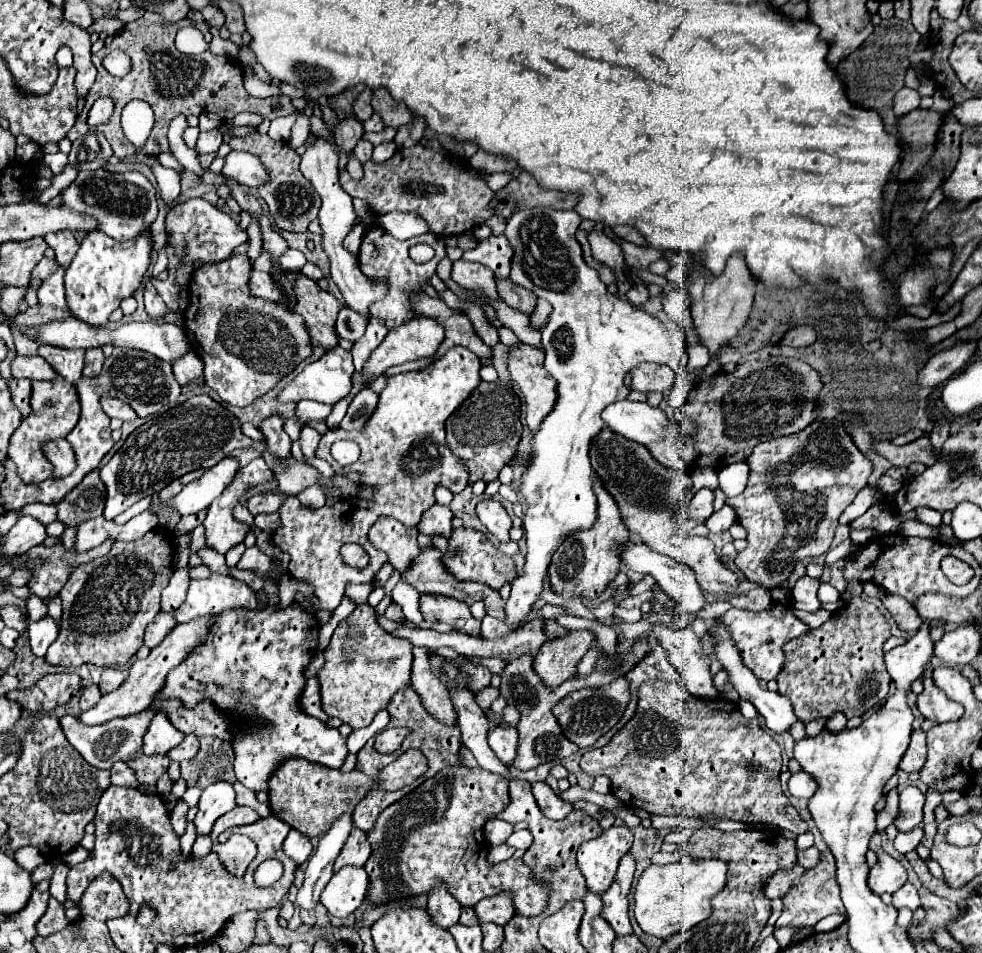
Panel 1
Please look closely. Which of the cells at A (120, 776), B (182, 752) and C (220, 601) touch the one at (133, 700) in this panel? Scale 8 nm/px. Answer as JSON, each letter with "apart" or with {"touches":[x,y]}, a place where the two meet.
{"A":"apart","B":"apart","C":{"touches":[197,618]}}

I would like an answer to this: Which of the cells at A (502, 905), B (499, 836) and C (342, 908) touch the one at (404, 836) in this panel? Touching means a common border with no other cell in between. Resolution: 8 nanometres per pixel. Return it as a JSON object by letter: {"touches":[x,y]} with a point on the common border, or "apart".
{"A":{"touches":[499,892]},"B":{"touches":[484,833]},"C":{"touches":[368,879]}}

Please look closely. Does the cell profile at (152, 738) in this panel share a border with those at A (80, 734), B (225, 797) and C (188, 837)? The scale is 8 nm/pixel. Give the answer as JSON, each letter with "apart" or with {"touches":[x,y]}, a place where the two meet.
{"A":{"touches":[147,729]},"B":"apart","C":"apart"}

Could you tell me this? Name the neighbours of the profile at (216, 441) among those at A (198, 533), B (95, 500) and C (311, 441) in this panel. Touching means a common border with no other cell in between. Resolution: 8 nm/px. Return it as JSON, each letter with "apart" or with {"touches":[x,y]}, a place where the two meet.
{"A":"apart","B":{"touches":[105,491]},"C":"apart"}

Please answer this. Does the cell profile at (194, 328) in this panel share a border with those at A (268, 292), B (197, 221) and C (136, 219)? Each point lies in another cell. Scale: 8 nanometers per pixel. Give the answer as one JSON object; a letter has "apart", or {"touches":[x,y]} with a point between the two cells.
{"A":{"touches":[249,290]},"B":{"touches":[218,261]},"C":"apart"}

